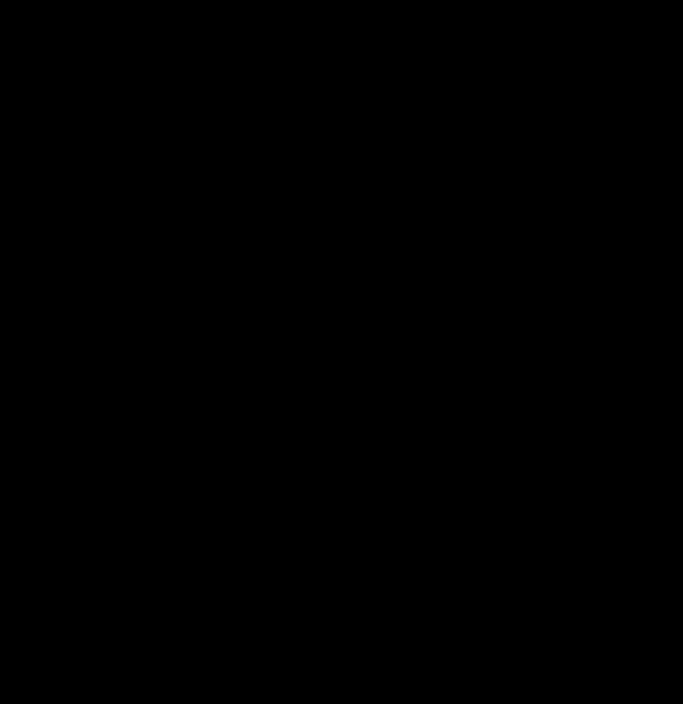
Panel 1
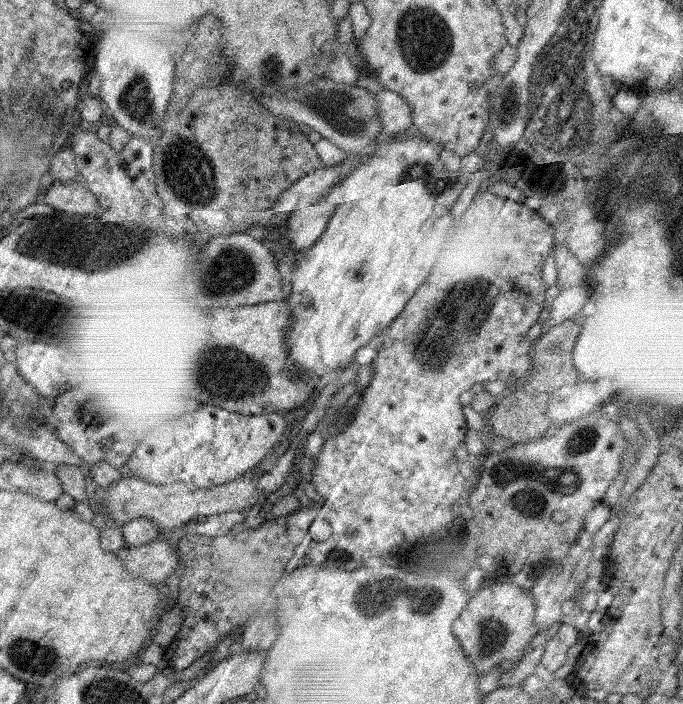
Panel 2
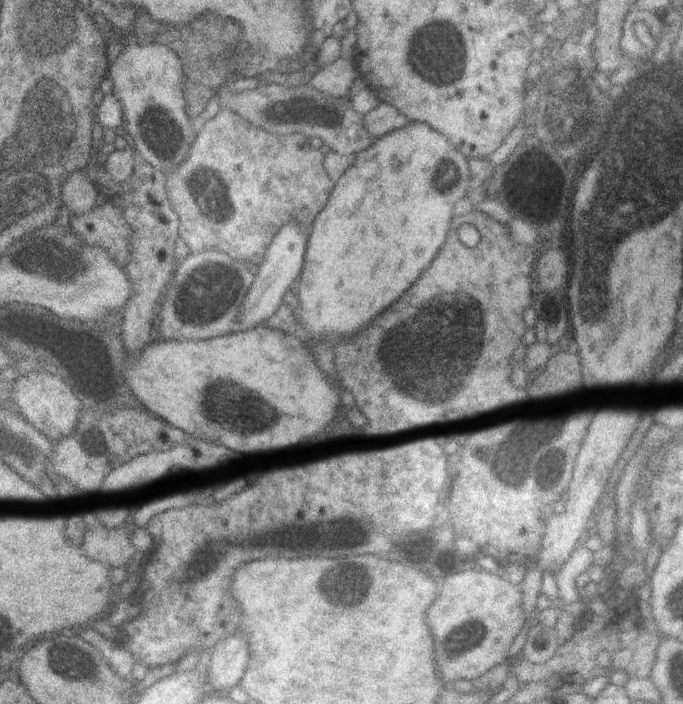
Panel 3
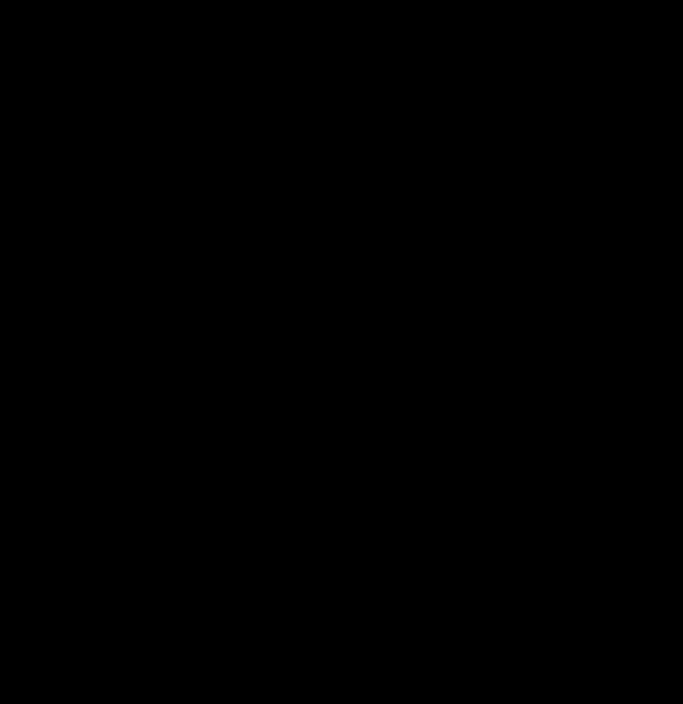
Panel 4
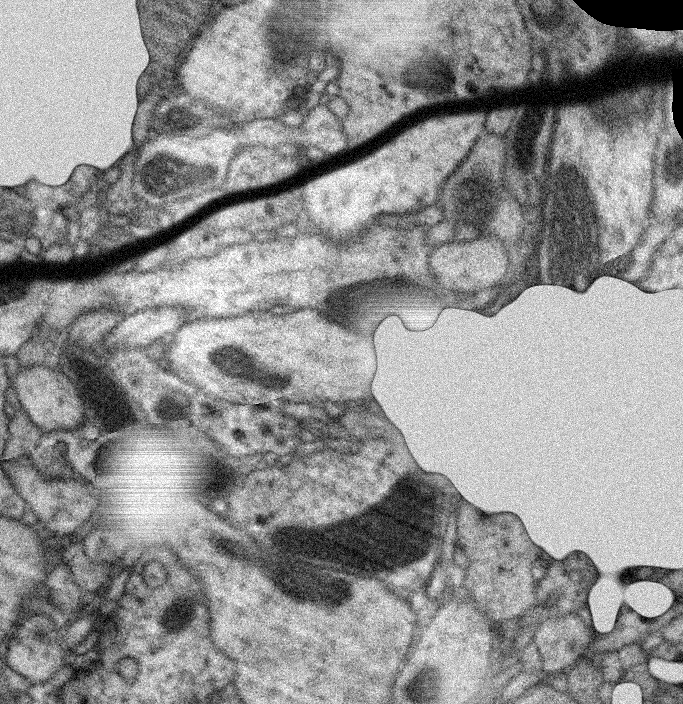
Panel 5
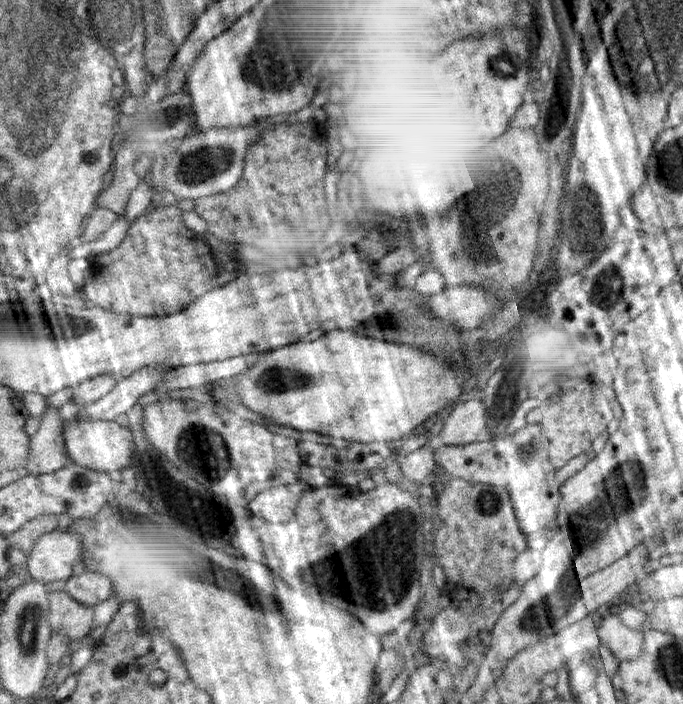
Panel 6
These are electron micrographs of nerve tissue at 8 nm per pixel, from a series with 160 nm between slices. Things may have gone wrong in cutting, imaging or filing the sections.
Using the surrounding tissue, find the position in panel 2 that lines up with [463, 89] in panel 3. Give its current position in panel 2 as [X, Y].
[449, 84]

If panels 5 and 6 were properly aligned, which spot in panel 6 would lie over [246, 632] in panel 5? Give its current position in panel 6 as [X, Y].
[237, 660]

